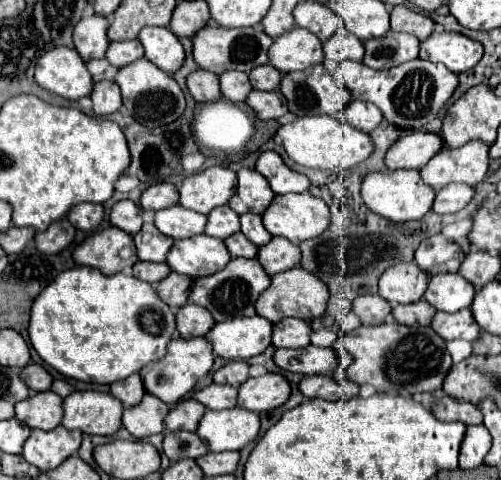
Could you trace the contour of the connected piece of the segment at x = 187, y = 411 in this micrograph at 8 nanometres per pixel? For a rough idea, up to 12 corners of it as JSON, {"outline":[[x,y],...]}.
{"outline":[[180,401],[166,417],[168,431],[196,431],[206,407]]}

